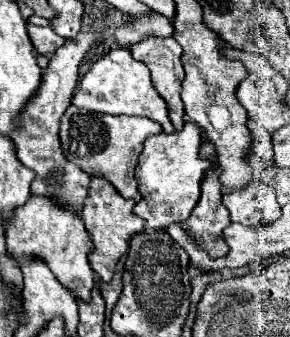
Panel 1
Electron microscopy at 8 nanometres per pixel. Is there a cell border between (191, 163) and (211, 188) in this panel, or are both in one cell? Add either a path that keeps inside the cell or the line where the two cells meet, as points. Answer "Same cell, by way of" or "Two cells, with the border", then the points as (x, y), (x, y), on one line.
Two cells, with the border (193, 209), (200, 201), (201, 181), (204, 179), (205, 173), (211, 168), (209, 160), (203, 159), (199, 155), (202, 138)

